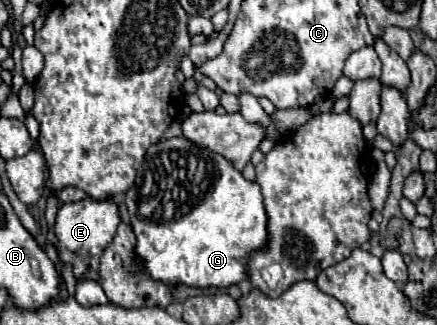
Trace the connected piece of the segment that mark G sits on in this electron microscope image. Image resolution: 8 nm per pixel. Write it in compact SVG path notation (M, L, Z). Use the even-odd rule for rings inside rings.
M174 137L174 139L162 139L158 141L156 145L152 145L148 151L146 151L146 157L136 173L136 181L134 185L128 189L126 197L124 197L124 203L128 207L128 213L130 213L130 225L134 229L134 235L136 235L136 245L134 245L134 255L136 259L142 263L142 269L138 269L136 273L144 273L148 275L150 279L154 281L162 281L166 285L188 285L188 287L198 287L198 289L210 289L210 287L230 287L230 285L236 285L240 281L246 279L246 259L248 259L248 253L254 251L254 249L260 249L266 245L266 211L264 211L264 201L262 201L262 193L258 189L258 183L256 181L246 181L242 177L240 171L236 171L222 155L218 153L210 153L208 149L200 149L196 147L194 143L190 143L188 139L184 137ZM144 185L150 185L150 193L142 193L142 187Z

